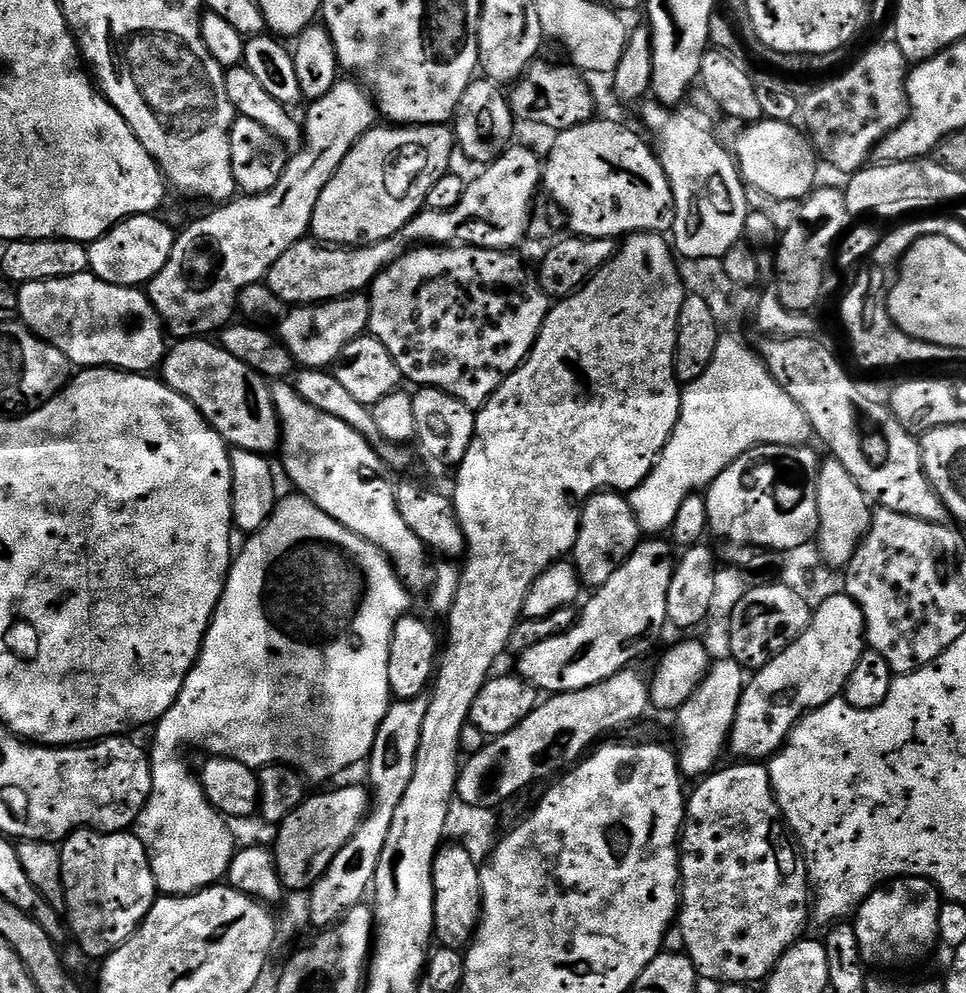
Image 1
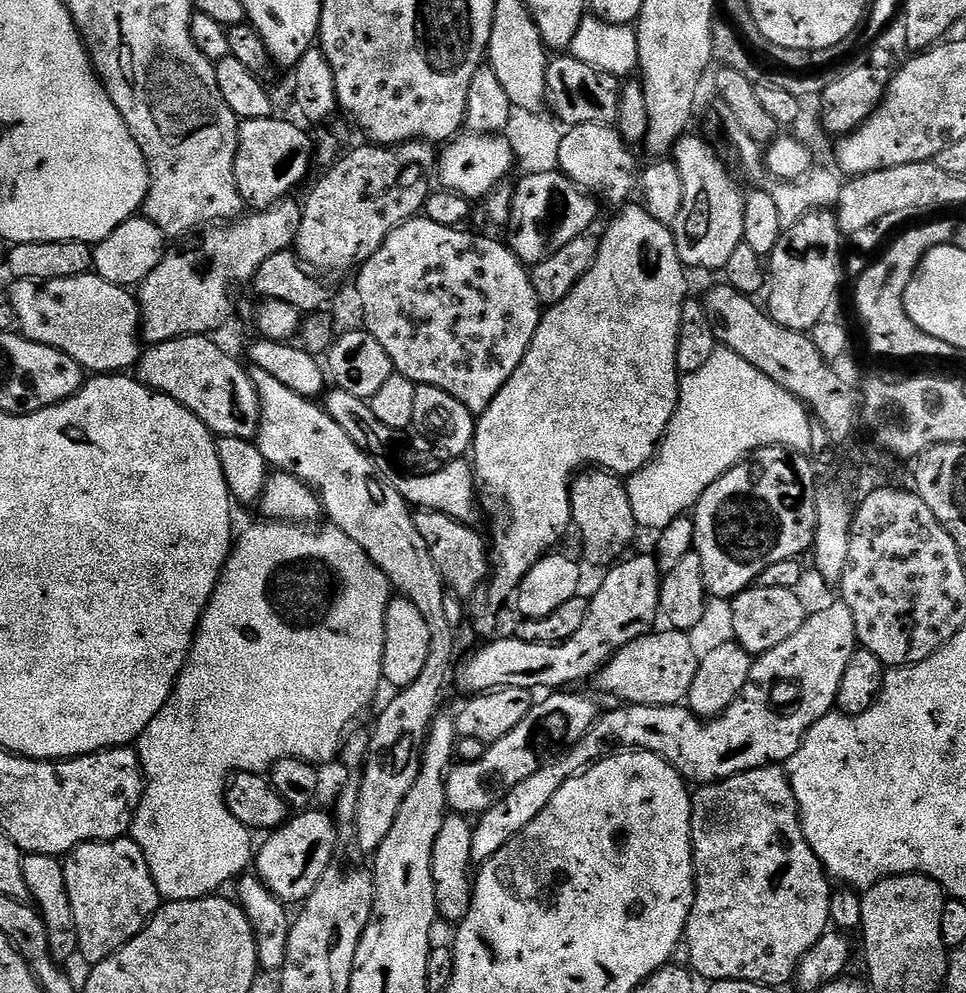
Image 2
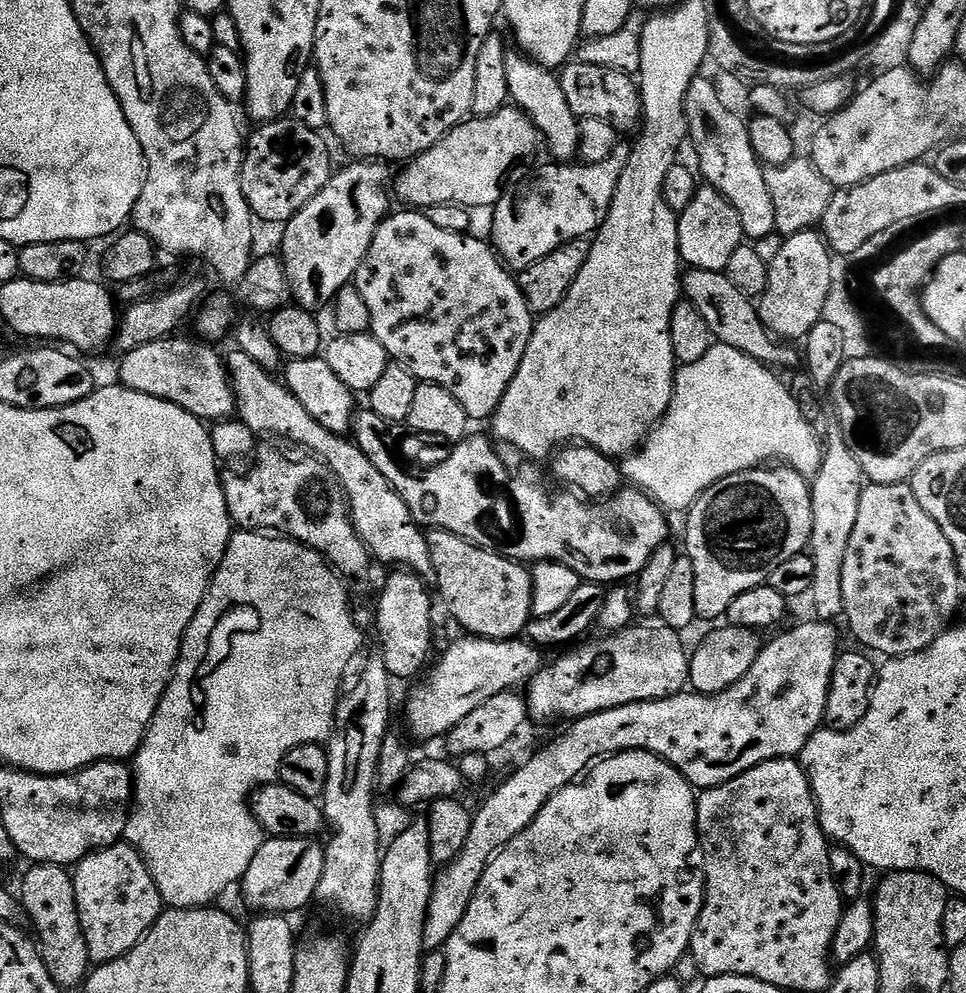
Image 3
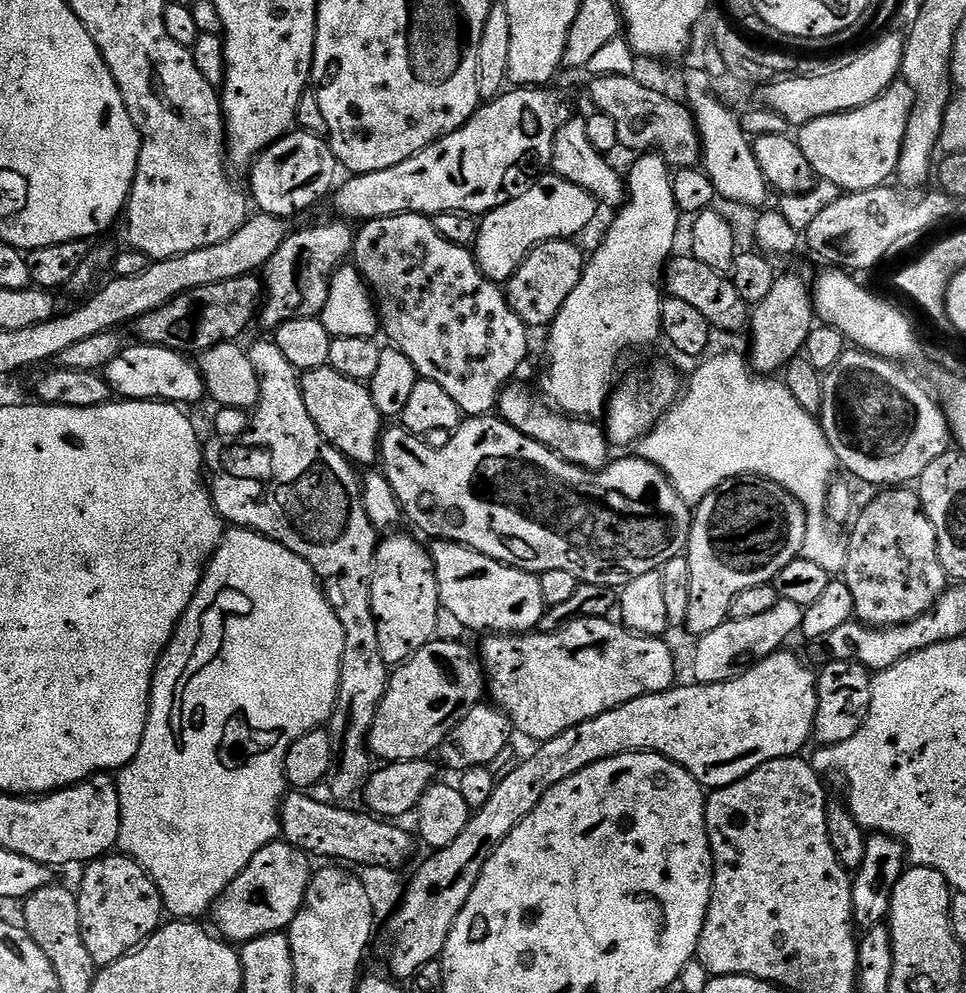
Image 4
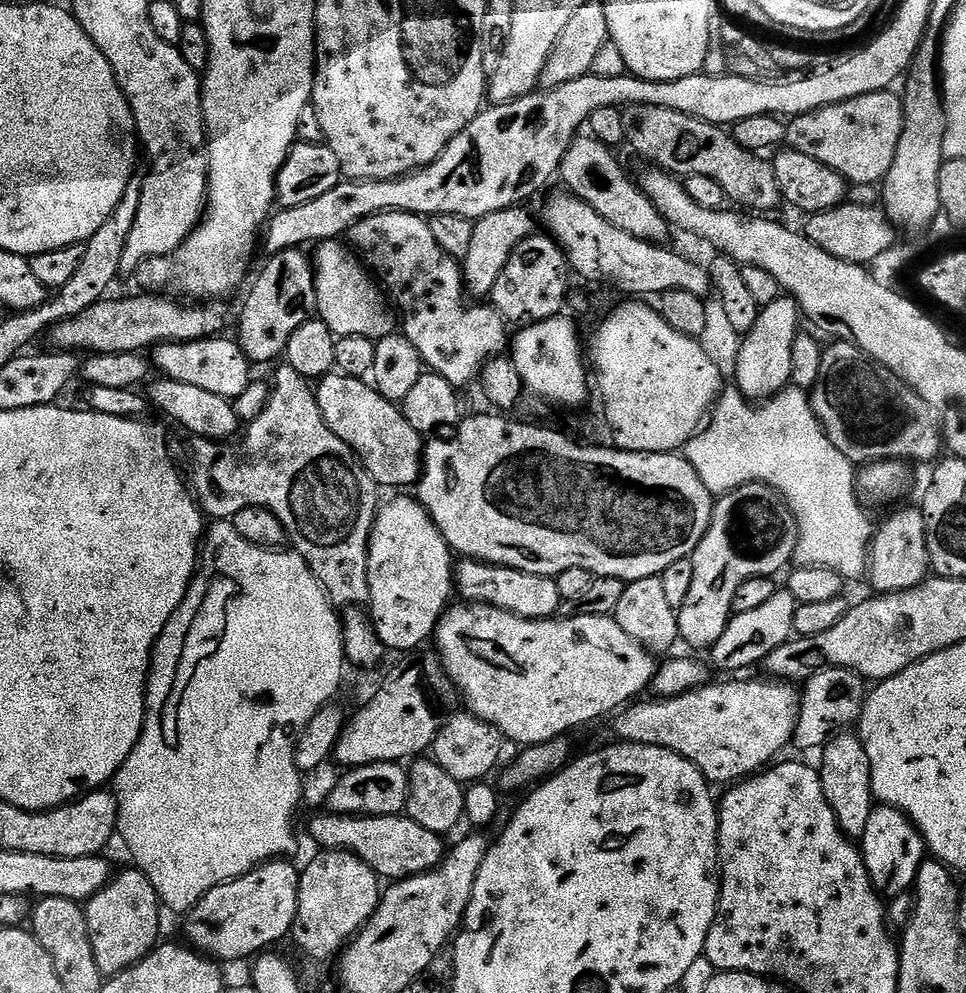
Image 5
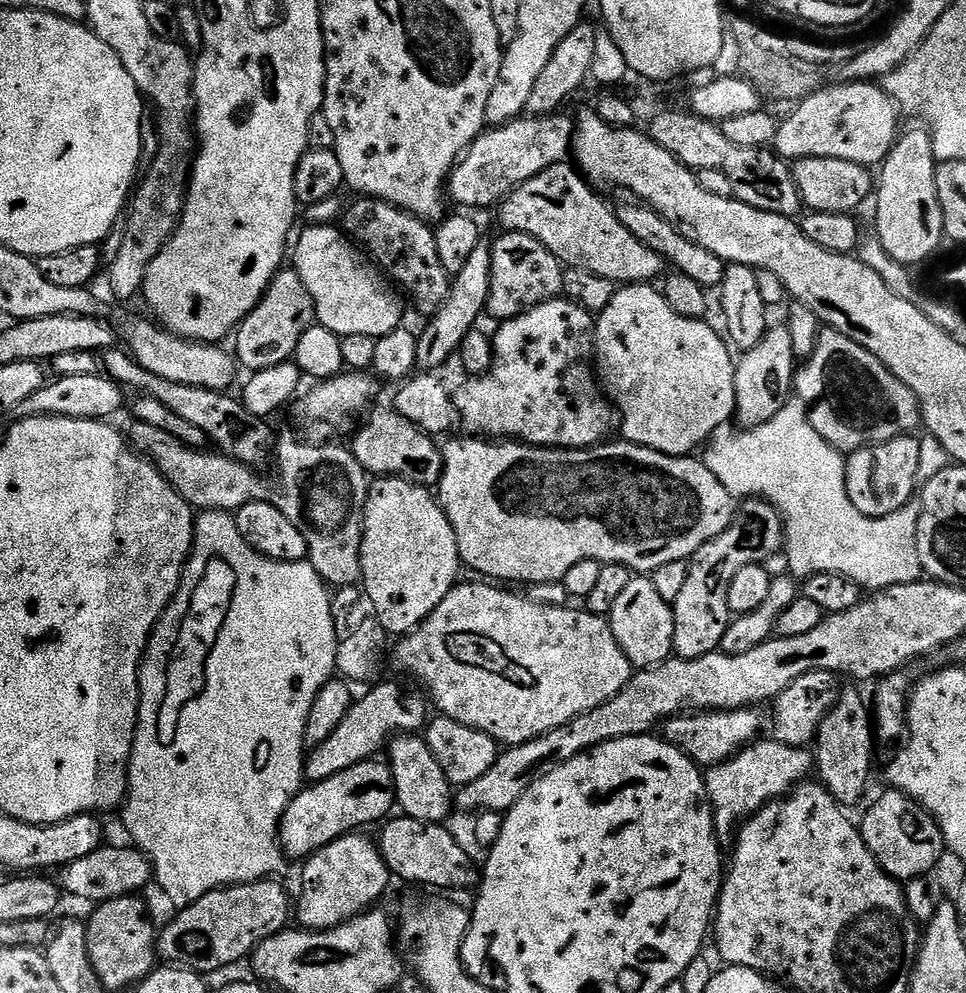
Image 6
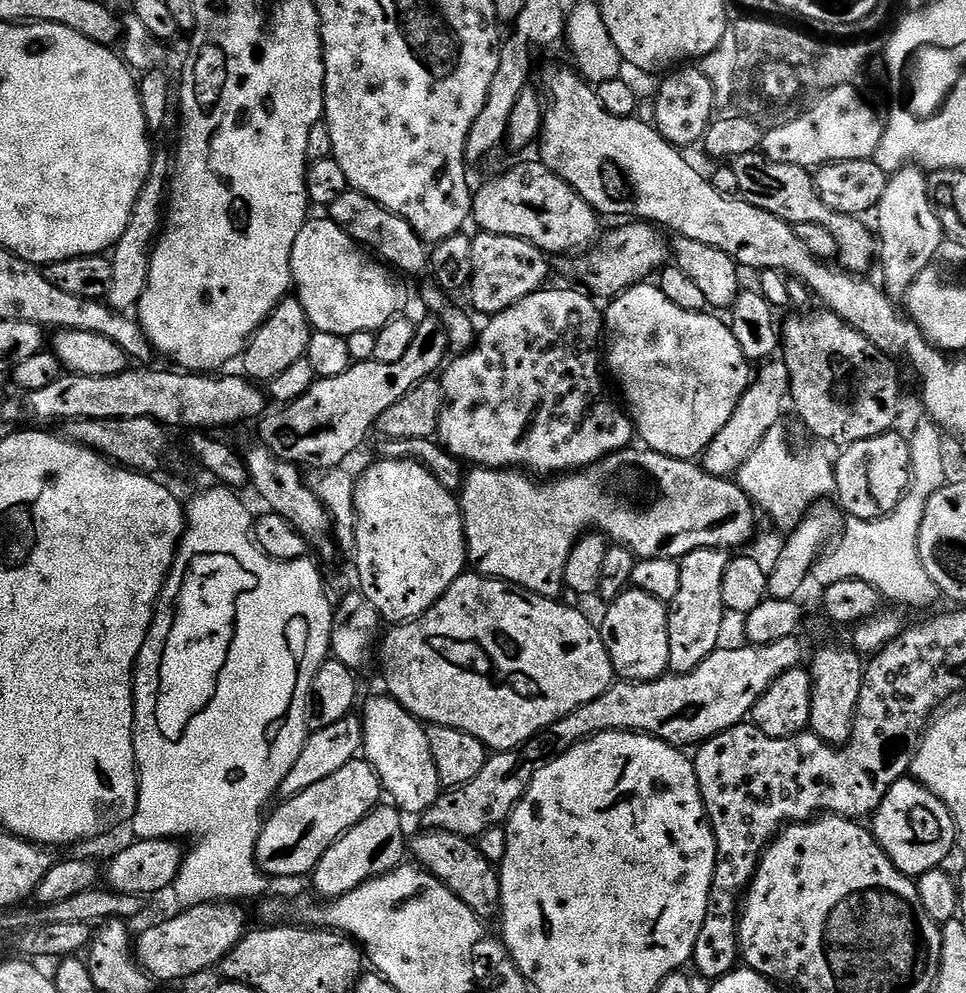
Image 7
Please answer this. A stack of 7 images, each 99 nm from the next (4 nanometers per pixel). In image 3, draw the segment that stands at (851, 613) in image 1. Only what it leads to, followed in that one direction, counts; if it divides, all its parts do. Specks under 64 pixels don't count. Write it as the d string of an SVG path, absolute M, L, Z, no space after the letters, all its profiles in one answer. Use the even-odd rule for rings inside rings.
M815 622L813 624L796 624L789 632L781 631L772 641L765 643L760 649L758 658L750 670L734 686L713 696L703 696L700 692L685 690L676 696L661 700L634 702L626 706L618 706L610 710L595 712L583 716L580 720L571 721L568 728L557 740L540 748L522 768L516 768L488 797L480 809L475 809L470 826L470 838L466 838L466 846L462 846L462 854L454 858L454 862L441 867L435 873L432 886L432 897L428 906L428 917L424 922L425 949L443 949L448 939L454 934L458 922L466 914L466 906L476 893L478 882L482 882L482 874L486 866L505 846L562 790L566 785L579 781L597 762L616 756L620 752L649 752L665 760L674 770L678 770L692 785L693 789L703 790L722 786L738 774L746 774L754 766L771 760L786 760L799 757L800 751L810 742L810 738L820 731L826 714L826 698L830 694L830 678L834 674L834 662L841 651L840 636L836 633L835 623Z

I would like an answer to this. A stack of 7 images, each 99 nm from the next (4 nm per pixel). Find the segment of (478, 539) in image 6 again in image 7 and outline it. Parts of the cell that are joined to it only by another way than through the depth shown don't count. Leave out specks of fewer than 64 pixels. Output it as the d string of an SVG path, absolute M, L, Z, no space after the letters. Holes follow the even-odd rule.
M636 446L623 448L621 452L611 452L603 460L594 462L590 466L581 468L574 472L553 475L551 478L540 479L524 470L515 468L484 468L476 466L465 475L464 487L458 493L460 502L460 513L464 519L464 533L468 543L468 564L471 565L479 575L491 576L493 580L508 580L519 588L530 590L539 596L556 598L561 595L564 583L564 571L566 562L574 550L577 540L588 533L603 533L613 545L628 548L634 555L642 560L653 560L654 558L666 558L667 560L679 561L686 554L690 554L699 548L723 548L725 550L736 550L739 544L744 544L752 536L756 528L757 509L751 498L740 489L739 483L722 476L711 476L705 472L699 463L690 460L675 460L661 452L643 450L639 452Z

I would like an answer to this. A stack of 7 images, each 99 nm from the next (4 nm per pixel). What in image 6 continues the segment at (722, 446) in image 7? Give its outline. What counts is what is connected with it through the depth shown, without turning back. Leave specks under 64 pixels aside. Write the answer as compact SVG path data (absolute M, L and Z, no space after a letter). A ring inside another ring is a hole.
M787 326L769 327L758 346L747 349L744 356L735 361L734 390L736 411L734 420L741 429L757 428L770 422L783 410L794 396L794 377L798 359L794 355L790 330ZM740 423L740 424L739 424Z

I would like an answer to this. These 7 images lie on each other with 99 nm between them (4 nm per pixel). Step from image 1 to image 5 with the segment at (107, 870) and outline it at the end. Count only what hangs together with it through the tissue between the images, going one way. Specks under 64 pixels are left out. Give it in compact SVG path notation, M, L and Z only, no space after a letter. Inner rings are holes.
M128 866L125 872L117 871L107 886L87 901L84 916L88 920L90 946L94 950L94 962L98 962L98 970L104 977L126 971L157 947L161 939L160 912L162 905L150 878L135 866Z

